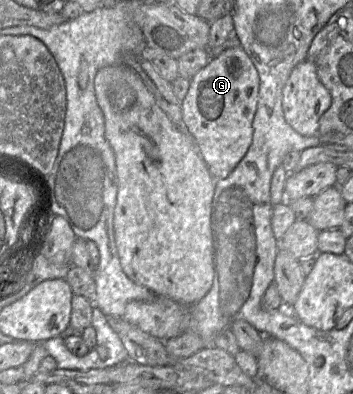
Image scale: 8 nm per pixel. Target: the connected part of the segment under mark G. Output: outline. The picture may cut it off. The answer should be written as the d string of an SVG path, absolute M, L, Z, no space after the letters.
M240 46L212 57L208 65L190 81L189 91L181 103L183 119L210 174L217 181L232 172L252 143L252 123L259 98L259 74Z

